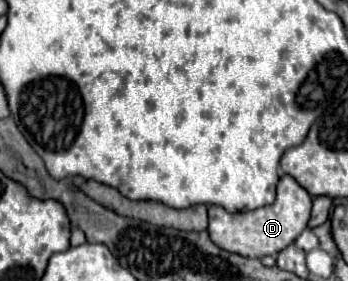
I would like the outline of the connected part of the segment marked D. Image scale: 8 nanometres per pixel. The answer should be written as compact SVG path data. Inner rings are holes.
M283 175L277 183L277 197L273 205L259 207L253 211L239 211L239 213L227 213L219 205L209 205L209 237L217 247L223 247L225 251L243 255L243 257L265 257L265 255L277 255L285 247L289 247L303 229L307 229L307 221L311 215L311 195L291 177Z

